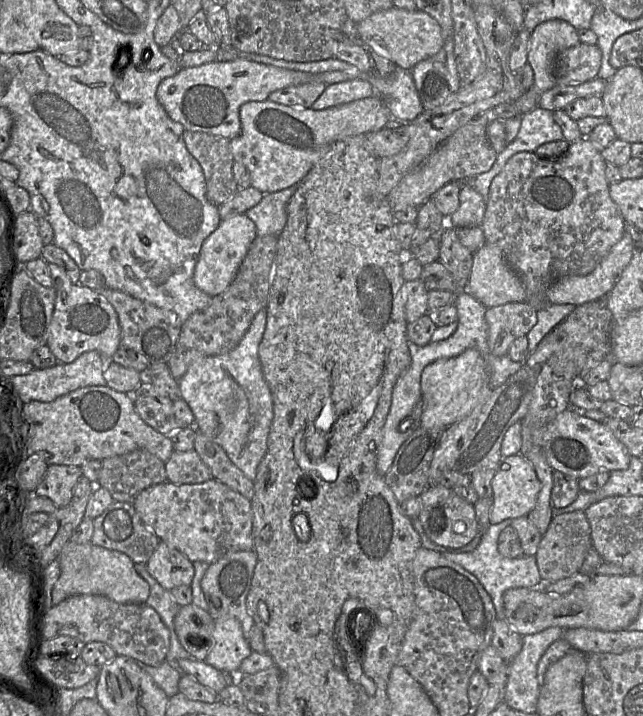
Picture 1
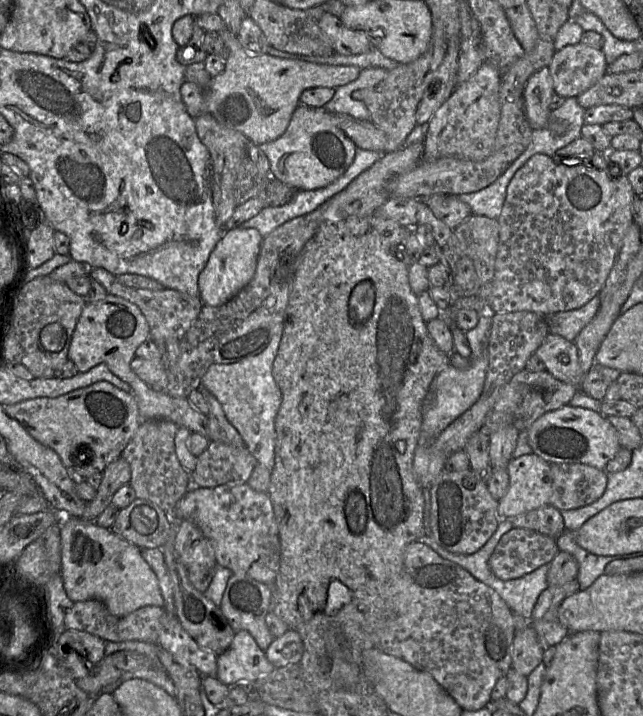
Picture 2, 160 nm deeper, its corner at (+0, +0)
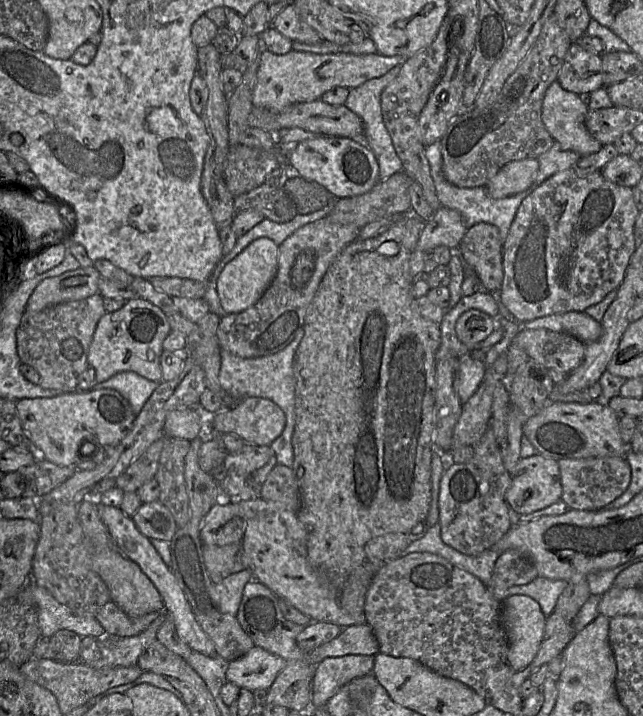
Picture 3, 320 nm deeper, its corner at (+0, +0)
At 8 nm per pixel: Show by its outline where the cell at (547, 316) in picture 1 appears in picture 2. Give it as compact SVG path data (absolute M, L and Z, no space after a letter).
M594 297L584 306L545 317L549 333L560 335L573 341L581 330L595 317L600 307L600 299Z

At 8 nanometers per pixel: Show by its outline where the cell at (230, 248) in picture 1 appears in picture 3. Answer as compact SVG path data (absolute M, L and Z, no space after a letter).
M258 238L223 267L216 278L216 290L226 314L240 313L262 297L275 277L277 261L278 246L269 238Z

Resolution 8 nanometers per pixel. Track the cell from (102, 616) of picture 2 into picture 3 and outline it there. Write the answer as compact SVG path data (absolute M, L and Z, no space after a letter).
M109 601L95 614L106 633L117 637L131 637L143 632L162 612L153 611L140 617L130 617L114 602Z

